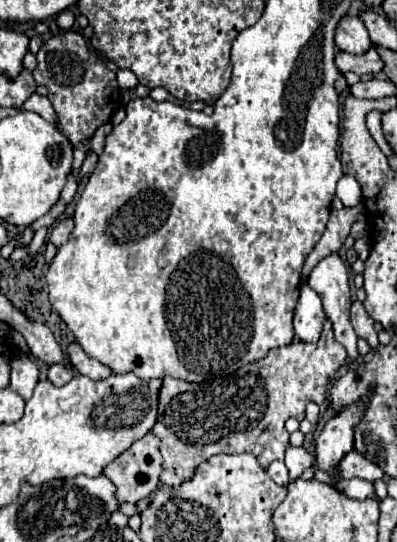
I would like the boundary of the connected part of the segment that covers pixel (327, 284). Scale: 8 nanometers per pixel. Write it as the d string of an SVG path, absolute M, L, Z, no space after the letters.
M331 254L323 260L319 260L319 264L313 268L311 276L309 276L309 286L319 294L319 298L323 300L323 310L325 316L333 322L333 330L335 330L335 340L341 342L349 354L349 358L353 360L351 368L357 368L357 334L349 322L349 306L351 306L351 290L349 290L349 272L345 262L339 258L339 254Z

